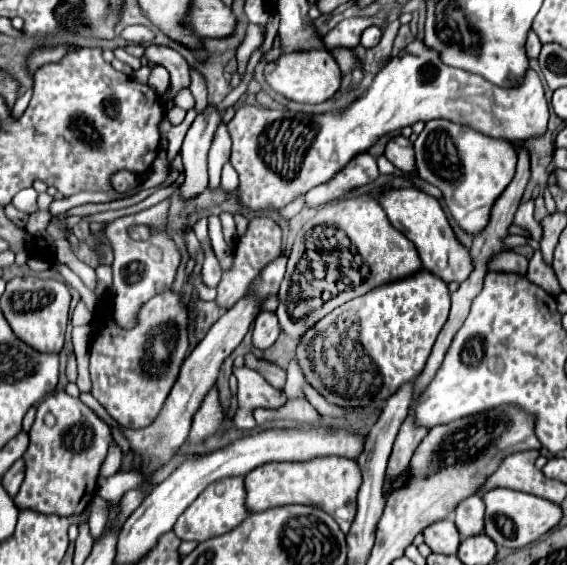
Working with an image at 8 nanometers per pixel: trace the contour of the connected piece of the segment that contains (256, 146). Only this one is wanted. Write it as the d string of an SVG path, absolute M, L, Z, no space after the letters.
M414 40L408 48L390 58L390 62L376 74L370 88L360 94L350 106L324 112L324 114L308 114L308 112L292 112L292 110L268 110L258 106L242 106L236 116L226 124L228 134L232 138L232 156L230 162L240 176L238 186L238 202L246 206L254 214L268 214L272 210L282 210L288 202L304 196L314 186L320 186L332 180L338 172L342 172L352 158L364 154L374 146L382 136L394 134L406 126L416 122L430 120L448 120L458 122L460 126L470 126L482 134L510 140L510 142L526 142L532 138L542 138L548 130L548 102L544 98L544 88L534 70L528 70L526 78L518 88L500 88L484 78L464 72L460 68L450 68L440 62L435 50L424 46L422 40Z

